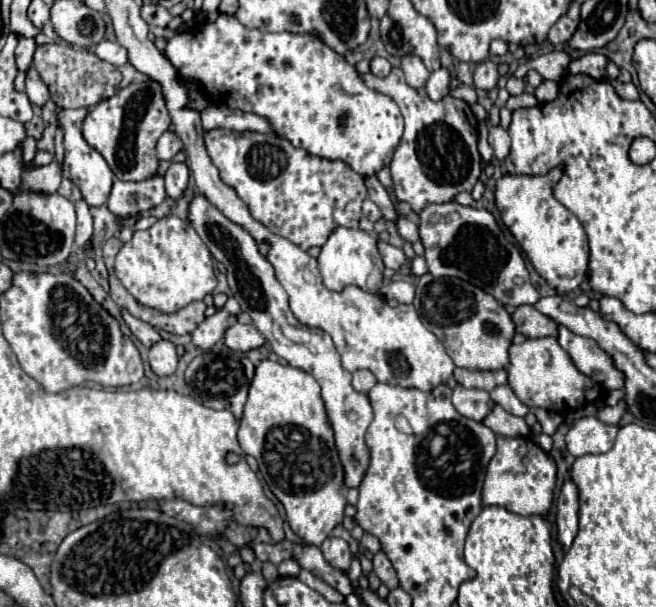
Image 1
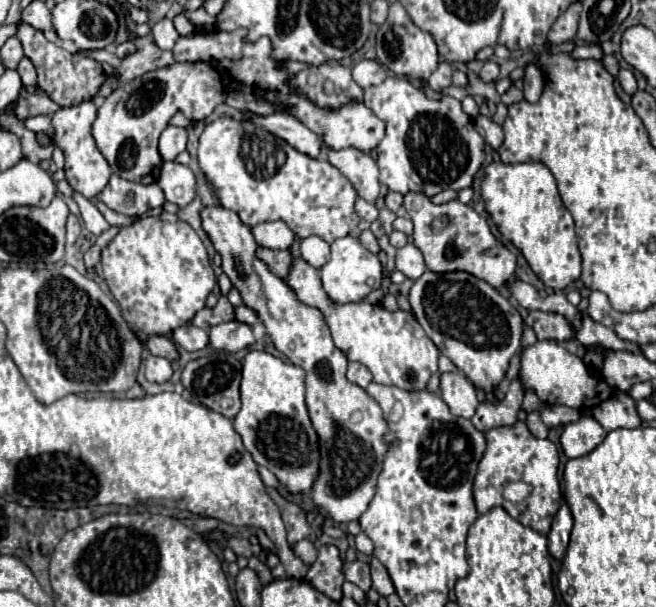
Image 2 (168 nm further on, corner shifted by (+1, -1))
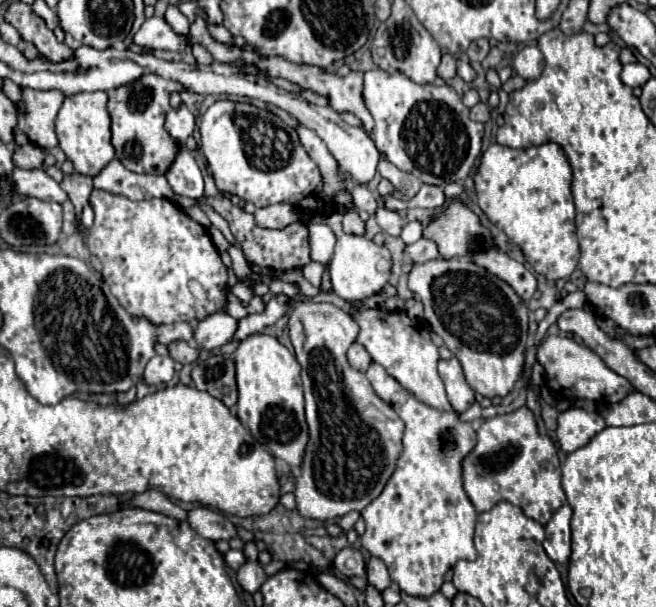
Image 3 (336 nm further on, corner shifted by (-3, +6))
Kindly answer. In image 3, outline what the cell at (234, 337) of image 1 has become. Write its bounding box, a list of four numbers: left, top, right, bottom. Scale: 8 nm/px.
[194,312,238,350]

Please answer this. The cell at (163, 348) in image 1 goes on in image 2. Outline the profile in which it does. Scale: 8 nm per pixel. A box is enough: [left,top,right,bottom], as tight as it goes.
[146,355,172,383]

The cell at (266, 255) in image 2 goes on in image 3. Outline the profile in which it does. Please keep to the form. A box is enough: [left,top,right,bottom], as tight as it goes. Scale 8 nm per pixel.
[206,196,310,272]

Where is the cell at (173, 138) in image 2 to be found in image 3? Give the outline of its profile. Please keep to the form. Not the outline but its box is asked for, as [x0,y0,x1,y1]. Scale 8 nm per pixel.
[166,104,196,146]

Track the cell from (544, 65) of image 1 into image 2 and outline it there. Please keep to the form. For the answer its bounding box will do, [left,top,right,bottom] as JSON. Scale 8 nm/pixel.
[572,45,602,59]

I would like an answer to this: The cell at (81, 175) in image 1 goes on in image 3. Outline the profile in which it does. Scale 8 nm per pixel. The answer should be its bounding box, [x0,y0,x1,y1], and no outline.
[56,92,114,176]

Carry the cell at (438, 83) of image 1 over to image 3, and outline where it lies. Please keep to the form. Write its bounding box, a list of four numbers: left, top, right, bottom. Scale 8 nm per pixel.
[438,54,456,80]

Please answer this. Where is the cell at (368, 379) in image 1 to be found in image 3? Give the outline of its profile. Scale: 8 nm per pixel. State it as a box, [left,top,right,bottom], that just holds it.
[348,342,372,372]

